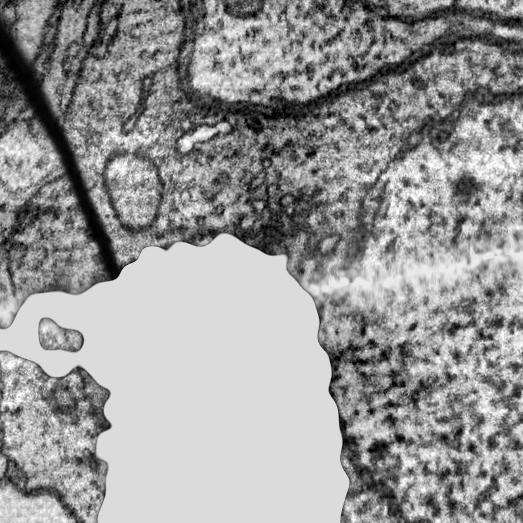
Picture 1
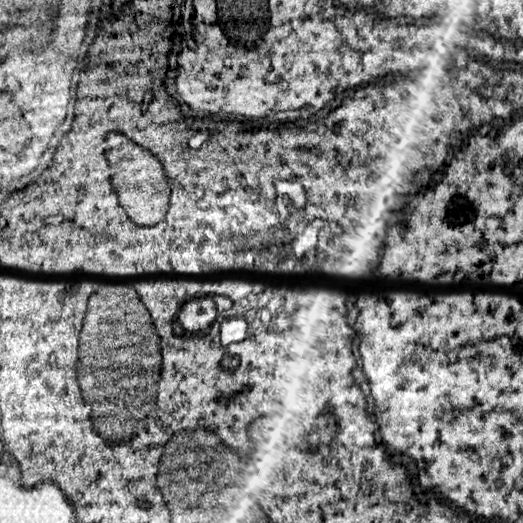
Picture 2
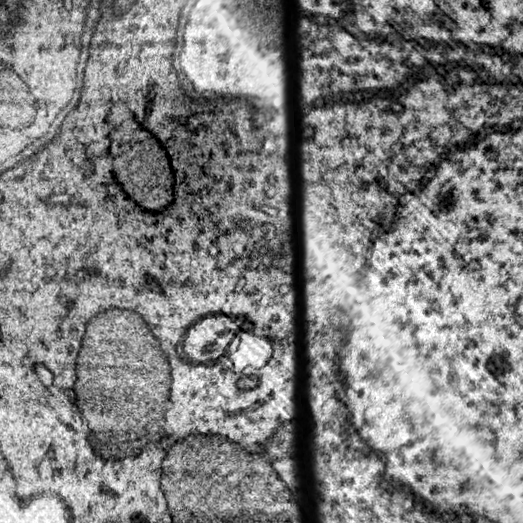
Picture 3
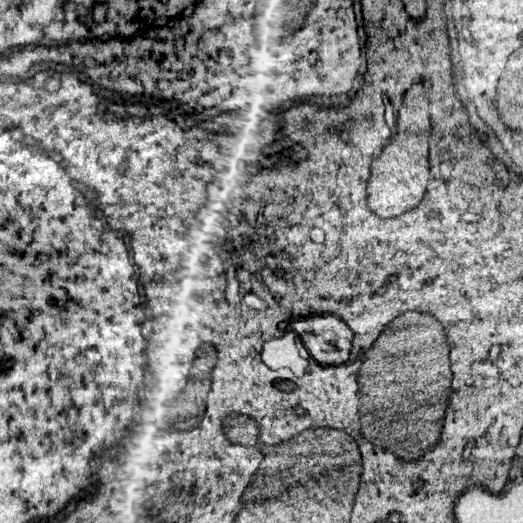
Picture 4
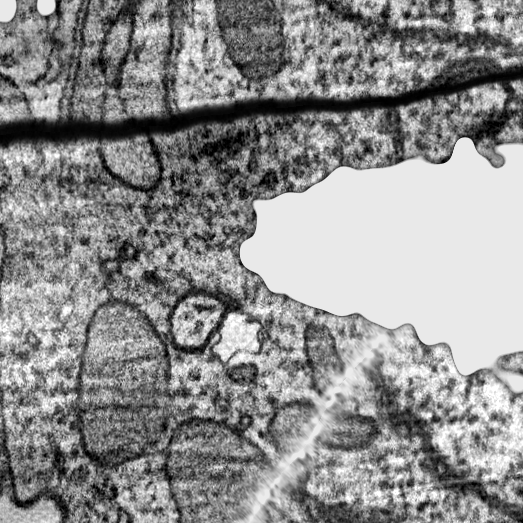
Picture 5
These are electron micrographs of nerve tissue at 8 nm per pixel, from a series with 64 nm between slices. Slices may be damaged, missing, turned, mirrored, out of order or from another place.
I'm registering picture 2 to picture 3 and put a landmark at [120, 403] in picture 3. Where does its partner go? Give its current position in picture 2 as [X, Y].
[118, 389]

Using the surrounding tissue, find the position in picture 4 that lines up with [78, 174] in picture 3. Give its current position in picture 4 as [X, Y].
[456, 191]

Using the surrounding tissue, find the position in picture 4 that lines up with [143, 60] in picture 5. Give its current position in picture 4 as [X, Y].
[390, 22]

